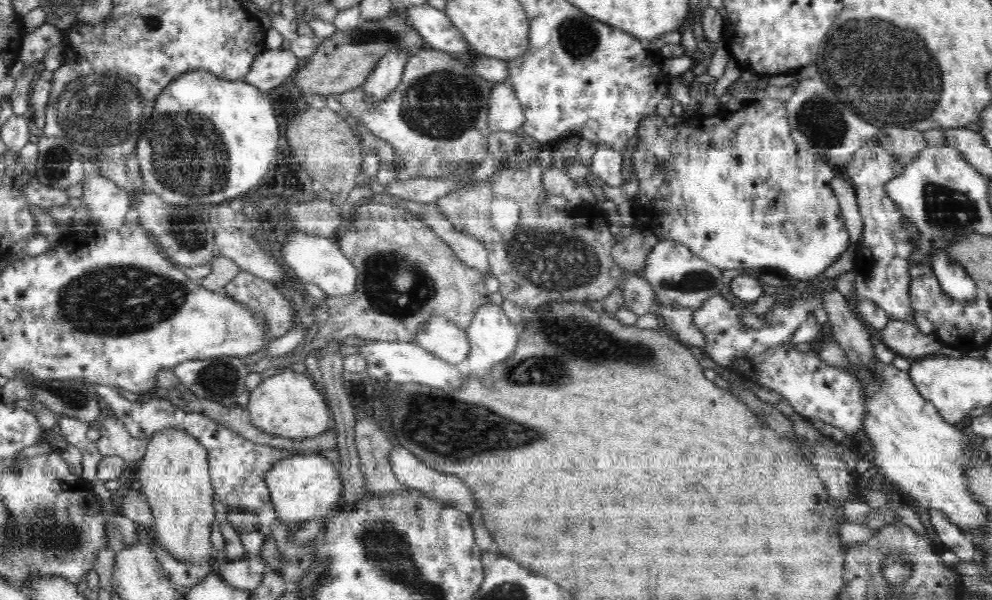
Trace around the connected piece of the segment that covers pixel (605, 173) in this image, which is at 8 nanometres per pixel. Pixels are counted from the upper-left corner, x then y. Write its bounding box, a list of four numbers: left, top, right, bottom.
[589,145,622,186]

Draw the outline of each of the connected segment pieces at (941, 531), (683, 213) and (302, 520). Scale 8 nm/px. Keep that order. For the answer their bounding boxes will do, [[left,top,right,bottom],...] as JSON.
[[928,508,976,563],[631,98,850,281],[265,452,343,529]]

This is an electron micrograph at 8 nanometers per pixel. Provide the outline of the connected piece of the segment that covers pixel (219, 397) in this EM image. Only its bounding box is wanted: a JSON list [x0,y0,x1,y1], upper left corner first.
[172,356,247,406]

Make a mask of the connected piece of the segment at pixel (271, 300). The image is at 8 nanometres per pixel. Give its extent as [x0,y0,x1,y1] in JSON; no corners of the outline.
[226,269,292,336]

